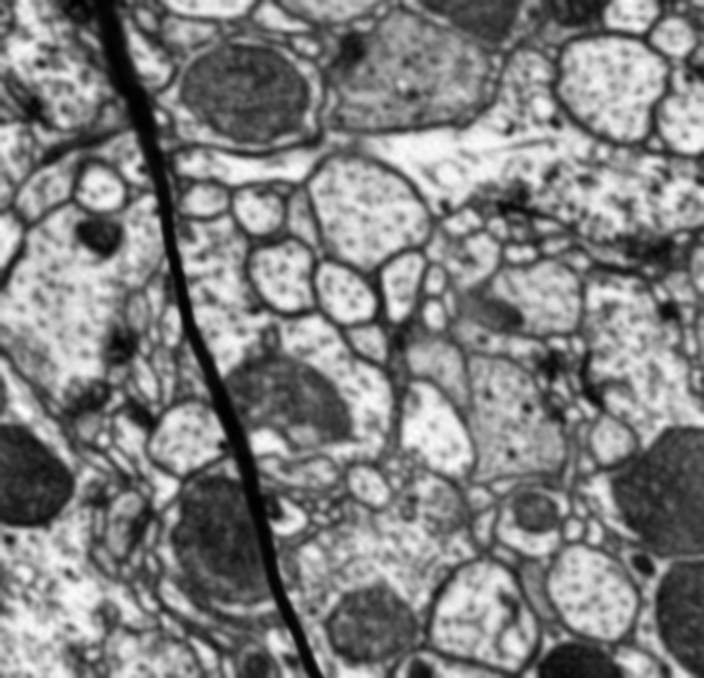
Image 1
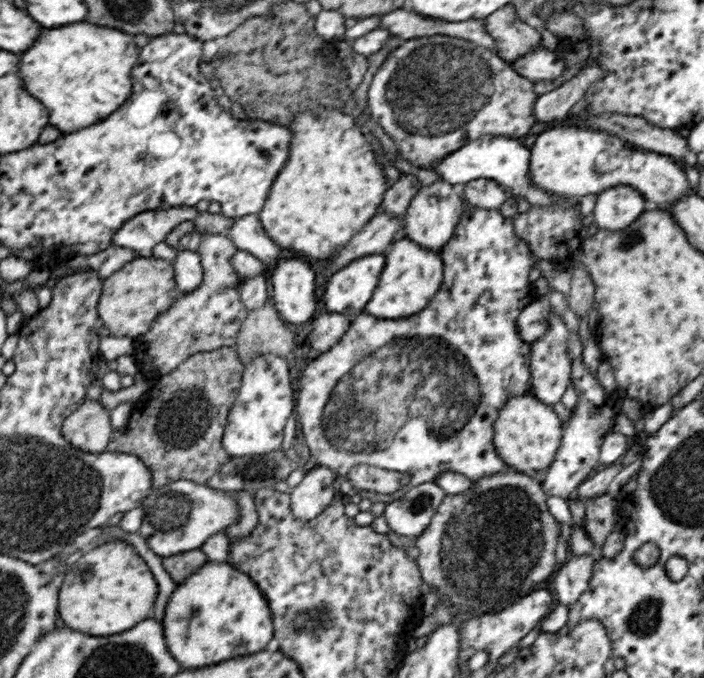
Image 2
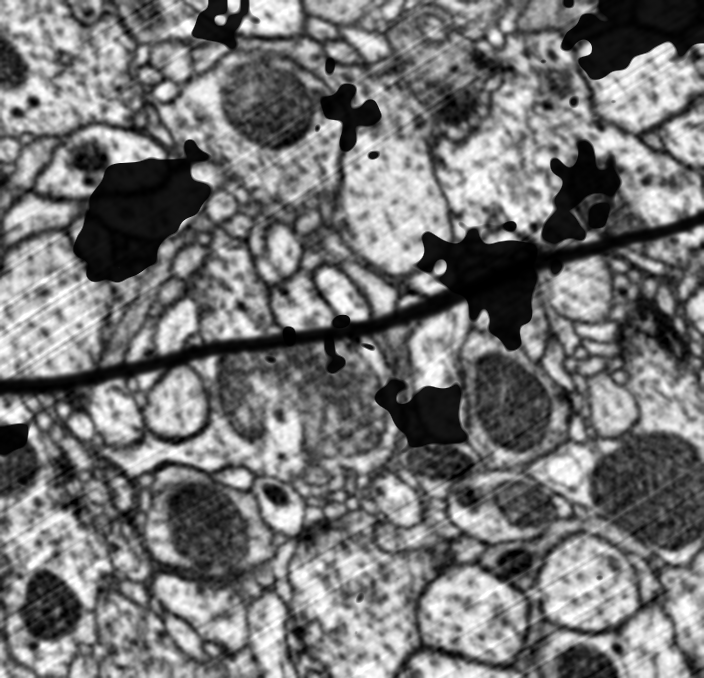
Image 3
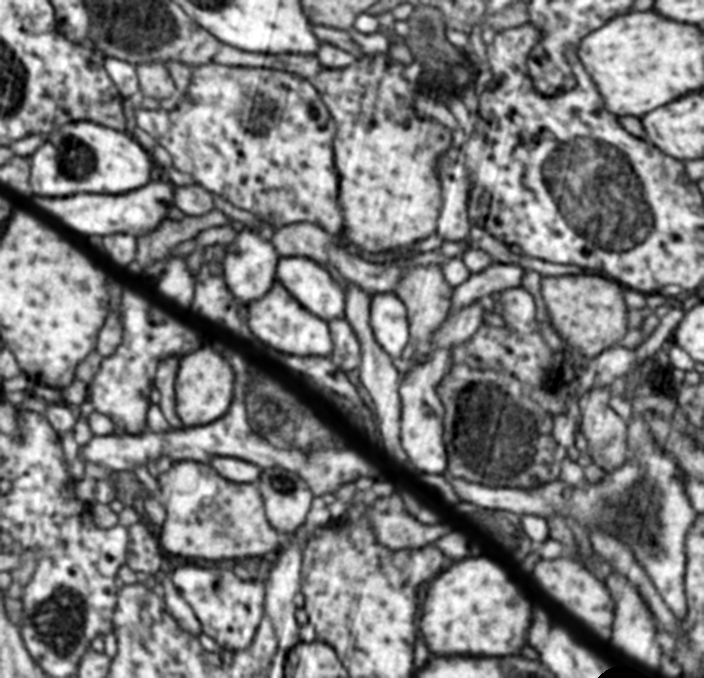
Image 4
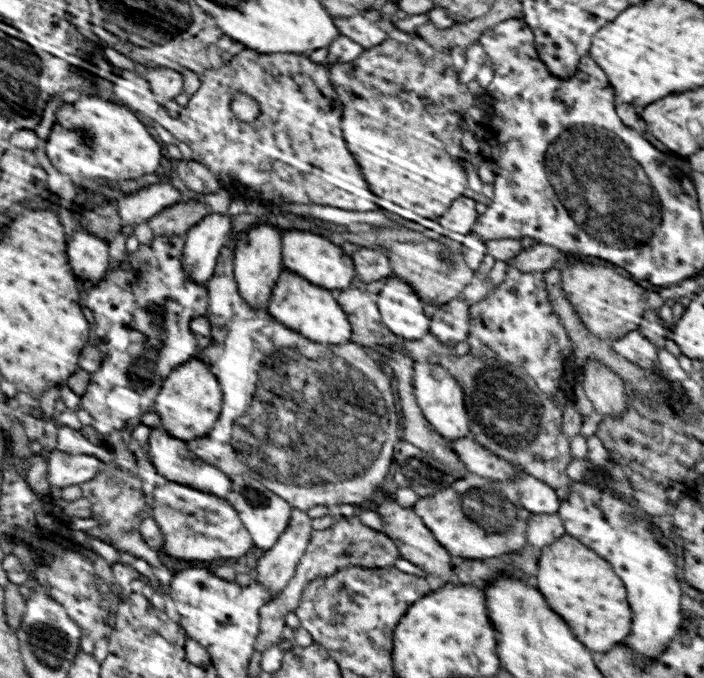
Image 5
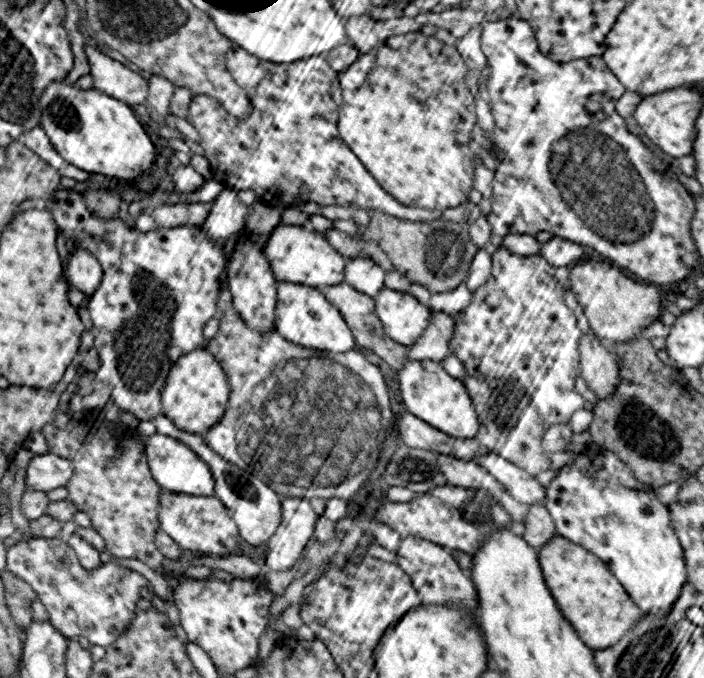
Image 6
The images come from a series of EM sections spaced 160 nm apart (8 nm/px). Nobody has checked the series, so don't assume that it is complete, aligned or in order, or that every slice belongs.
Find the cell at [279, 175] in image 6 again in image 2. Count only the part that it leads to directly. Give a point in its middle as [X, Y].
[431, 94]

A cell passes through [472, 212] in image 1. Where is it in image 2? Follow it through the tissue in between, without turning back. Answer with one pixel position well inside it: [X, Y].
[246, 232]

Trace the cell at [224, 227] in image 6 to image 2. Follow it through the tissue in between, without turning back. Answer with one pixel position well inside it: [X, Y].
[550, 365]

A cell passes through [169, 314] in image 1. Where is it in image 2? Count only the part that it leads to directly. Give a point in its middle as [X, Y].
[531, 324]

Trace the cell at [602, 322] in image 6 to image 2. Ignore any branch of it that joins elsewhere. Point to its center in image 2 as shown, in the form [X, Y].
[130, 301]

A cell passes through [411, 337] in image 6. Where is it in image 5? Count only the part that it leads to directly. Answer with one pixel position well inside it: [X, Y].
[401, 310]

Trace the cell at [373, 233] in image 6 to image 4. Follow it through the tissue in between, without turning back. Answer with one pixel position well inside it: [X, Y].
[429, 302]

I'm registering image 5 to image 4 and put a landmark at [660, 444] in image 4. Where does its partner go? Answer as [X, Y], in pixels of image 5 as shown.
[668, 433]

